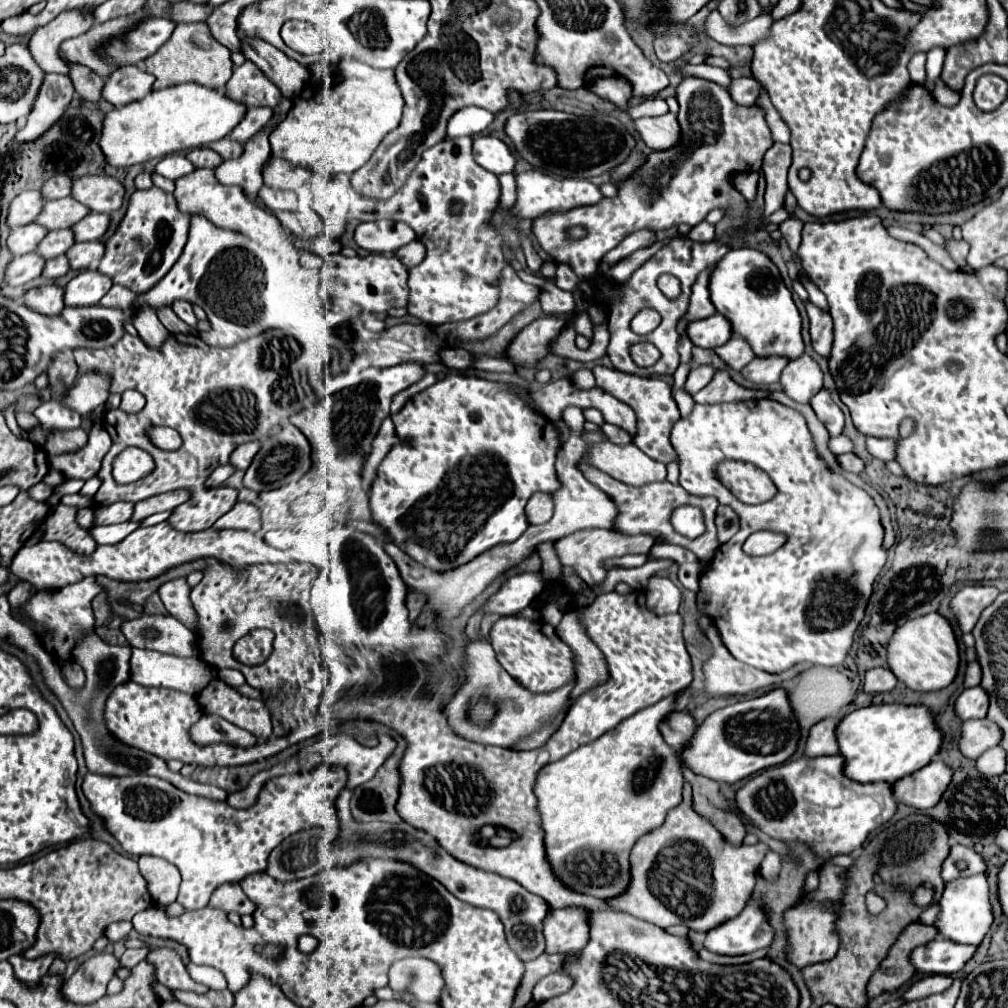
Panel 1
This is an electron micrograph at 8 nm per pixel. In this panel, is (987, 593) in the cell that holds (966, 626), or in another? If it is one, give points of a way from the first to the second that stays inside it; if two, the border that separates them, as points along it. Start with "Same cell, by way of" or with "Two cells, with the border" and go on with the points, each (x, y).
Same cell, by way of (964, 612), (980, 604)

